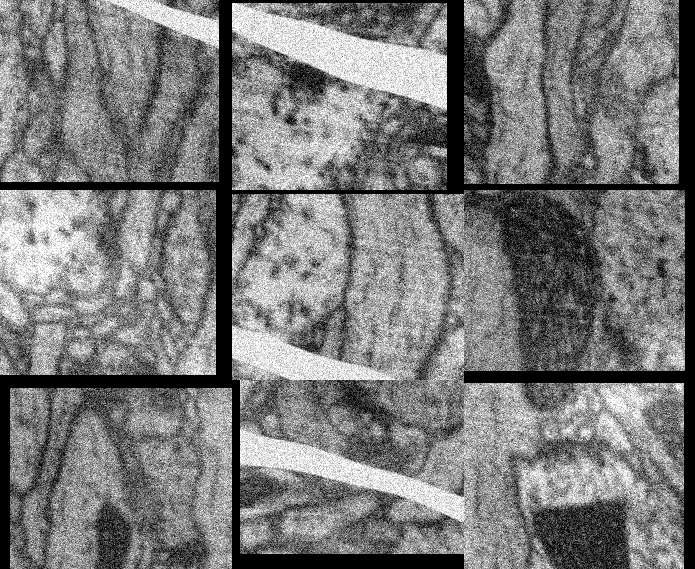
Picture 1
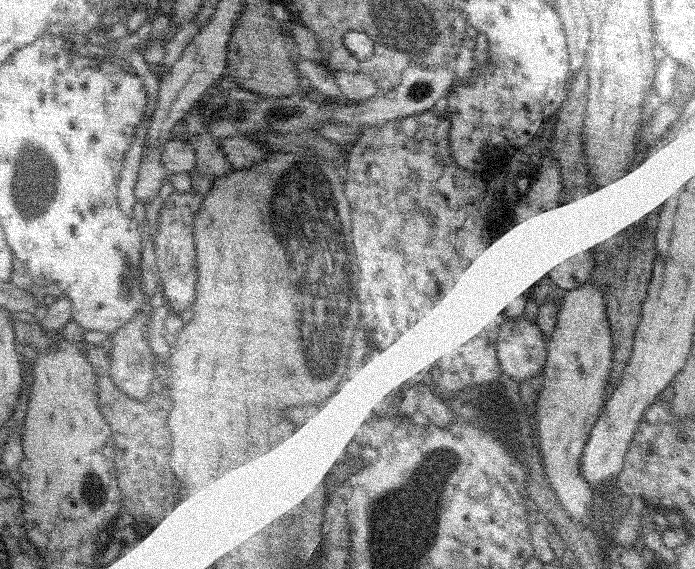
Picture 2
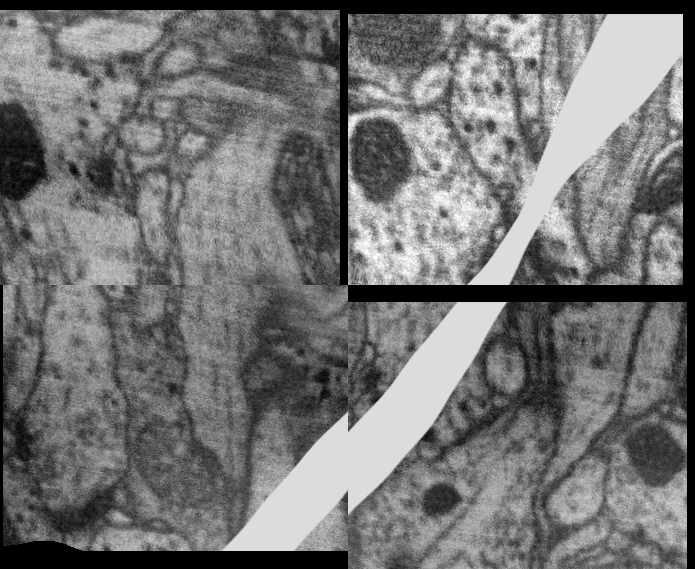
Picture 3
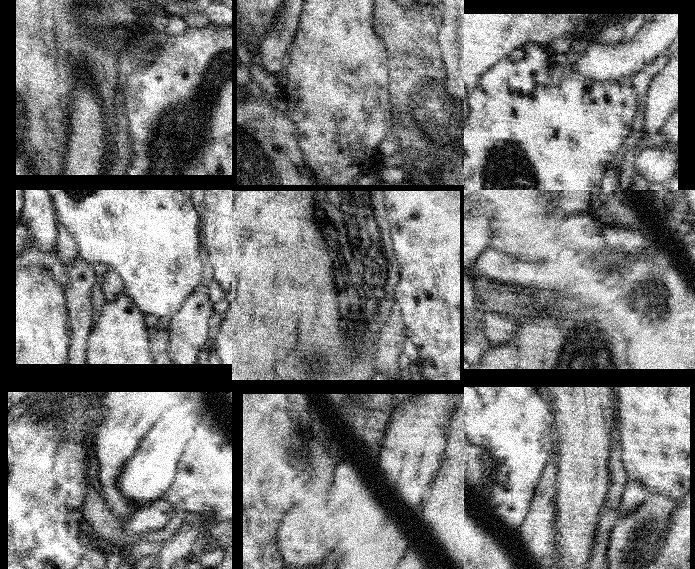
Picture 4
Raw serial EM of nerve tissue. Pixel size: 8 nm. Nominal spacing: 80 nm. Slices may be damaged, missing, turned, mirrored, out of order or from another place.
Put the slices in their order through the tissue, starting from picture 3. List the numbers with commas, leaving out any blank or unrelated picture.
3, 4, 2, 1

